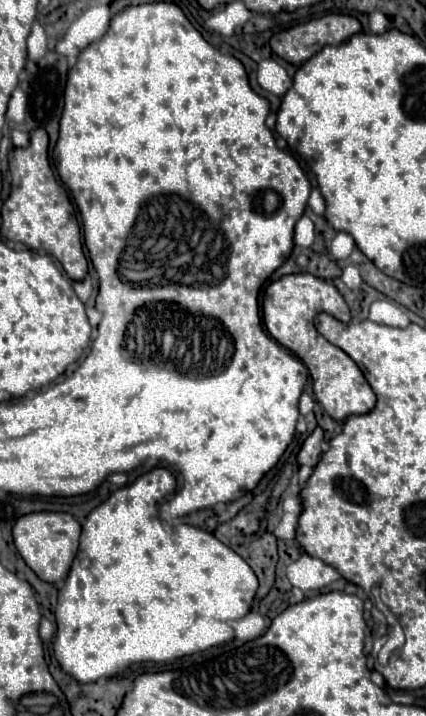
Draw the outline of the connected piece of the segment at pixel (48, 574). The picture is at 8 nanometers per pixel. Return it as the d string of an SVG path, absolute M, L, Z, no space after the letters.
M39 511L39 513L29 513L17 519L17 523L13 525L13 541L23 561L37 573L39 579L57 583L65 579L71 567L71 561L77 553L79 531L81 531L81 525L71 513Z

